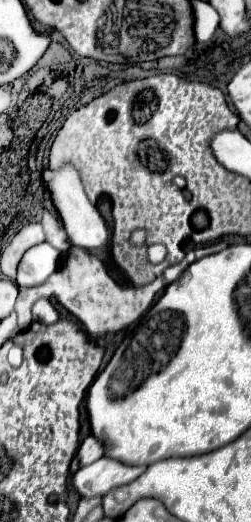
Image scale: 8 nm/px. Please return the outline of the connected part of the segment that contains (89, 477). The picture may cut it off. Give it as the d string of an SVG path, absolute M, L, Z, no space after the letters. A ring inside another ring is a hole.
M103 456L89 466L83 466L73 476L73 486L81 496L103 496L115 486L123 486L133 482L145 472L147 466L131 466L125 462L117 462L115 458Z

